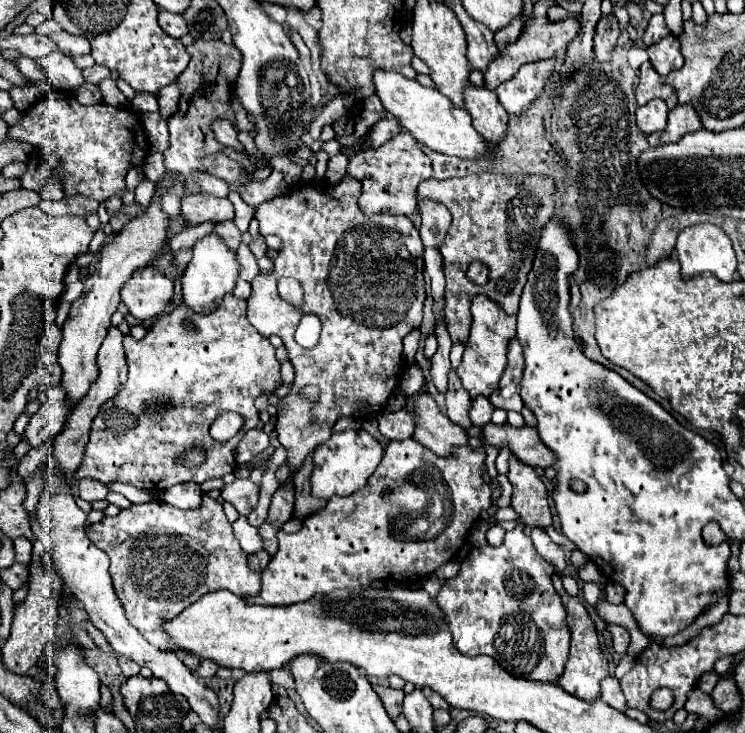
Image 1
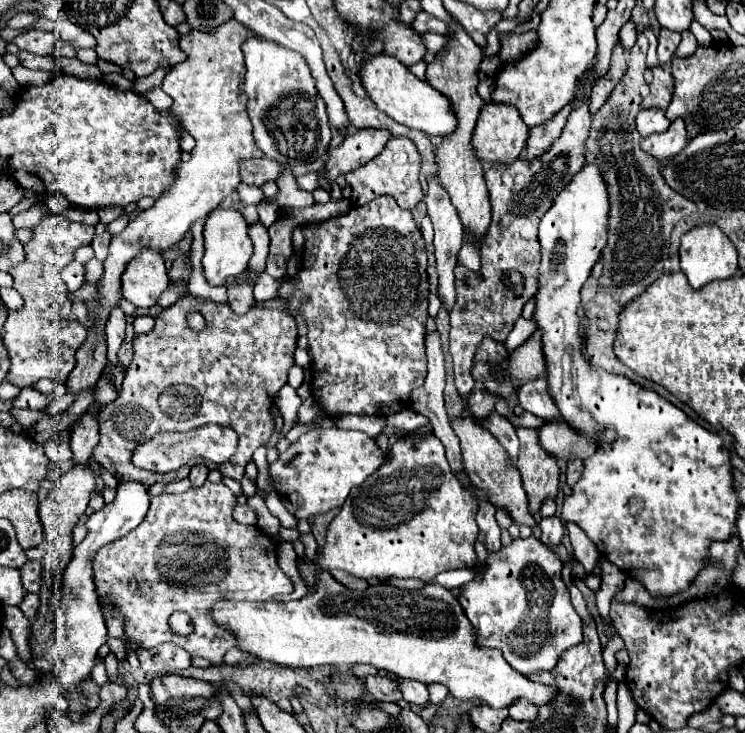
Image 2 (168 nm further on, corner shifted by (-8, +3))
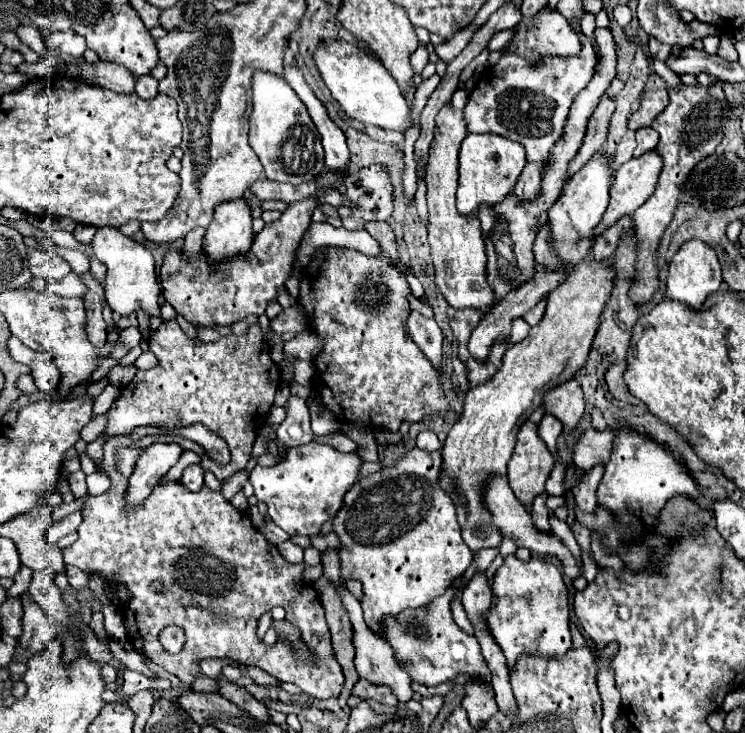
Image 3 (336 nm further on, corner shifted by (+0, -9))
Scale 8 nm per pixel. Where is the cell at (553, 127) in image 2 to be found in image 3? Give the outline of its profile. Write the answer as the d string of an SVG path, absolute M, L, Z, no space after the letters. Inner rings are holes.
M526 162L524 170L514 186L516 196L520 196L522 200L530 200L536 196L536 192L540 190L540 176L542 176L544 164L546 162Z

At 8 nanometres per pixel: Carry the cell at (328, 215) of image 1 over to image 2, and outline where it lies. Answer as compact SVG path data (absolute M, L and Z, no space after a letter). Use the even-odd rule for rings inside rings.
M380 196L366 206L354 206L348 214L336 216L318 224L302 226L306 244L302 252L302 268L298 272L300 282L292 284L284 280L280 286L280 298L288 300L288 314L294 314L302 308L304 318L308 322L308 352L312 356L312 392L318 394L318 404L330 416L342 414L374 414L374 416L390 416L404 408L408 408L408 400L414 388L424 384L426 378L426 356L424 356L424 334L426 334L426 318L428 318L428 274L426 274L426 246L420 230L416 228L412 214L400 208L390 196Z

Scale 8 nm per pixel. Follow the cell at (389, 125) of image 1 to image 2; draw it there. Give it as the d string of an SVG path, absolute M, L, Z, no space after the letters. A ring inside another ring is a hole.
M356 130L348 134L338 150L328 150L324 162L326 182L334 182L340 174L348 174L376 156L388 142L390 132L386 130Z

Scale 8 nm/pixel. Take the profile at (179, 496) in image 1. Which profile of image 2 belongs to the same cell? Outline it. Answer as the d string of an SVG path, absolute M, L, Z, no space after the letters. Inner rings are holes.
M194 464L194 466L190 468L190 474L188 474L192 486L200 486L200 484L204 484L208 472L210 472L210 470L208 470L204 464Z

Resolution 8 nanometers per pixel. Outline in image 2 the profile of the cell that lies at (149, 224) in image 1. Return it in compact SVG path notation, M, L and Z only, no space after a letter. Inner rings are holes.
M234 18L220 24L220 28L212 32L192 28L188 34L180 36L180 48L188 58L166 72L162 90L174 98L170 110L182 122L186 132L196 140L196 146L192 150L192 158L178 164L176 182L154 202L152 208L142 210L134 220L128 222L124 232L112 238L98 292L102 310L96 316L90 314L92 328L104 330L110 308L118 306L122 298L120 276L126 264L140 252L140 248L148 246L162 252L180 242L196 220L206 218L214 208L220 206L226 196L236 190L236 186L242 182L240 162L264 156L254 144L252 122L248 120L246 112L248 96L244 96L246 66L240 46L250 36L254 36L254 32L240 26Z

